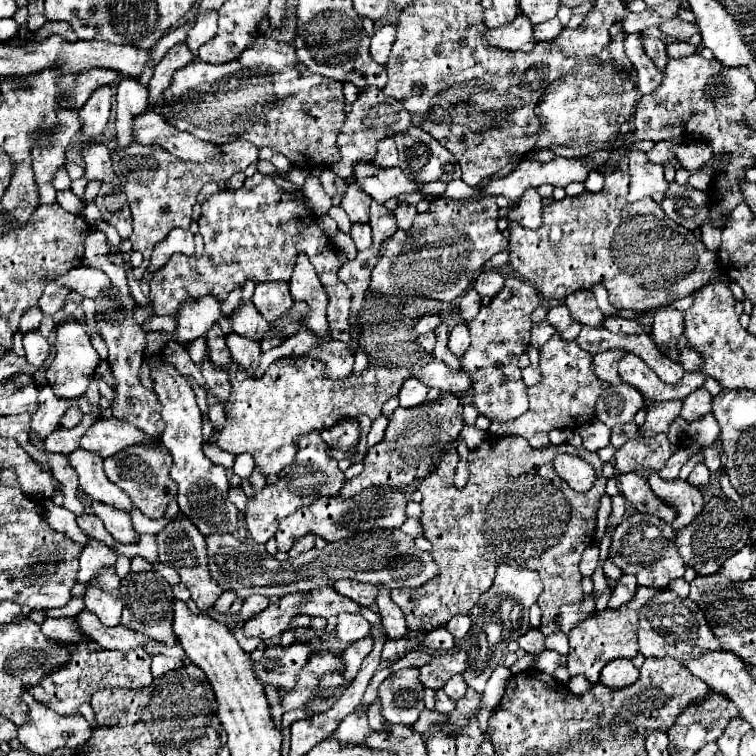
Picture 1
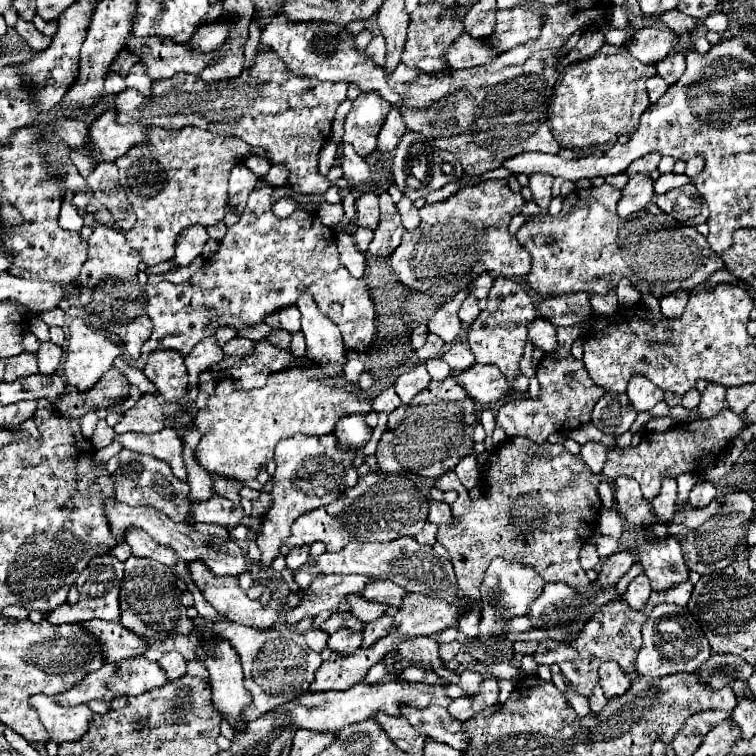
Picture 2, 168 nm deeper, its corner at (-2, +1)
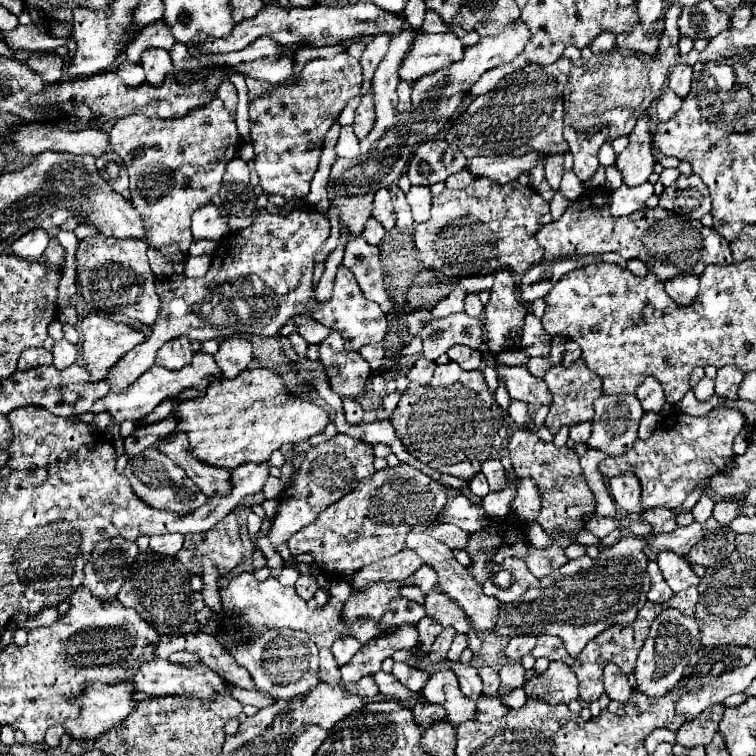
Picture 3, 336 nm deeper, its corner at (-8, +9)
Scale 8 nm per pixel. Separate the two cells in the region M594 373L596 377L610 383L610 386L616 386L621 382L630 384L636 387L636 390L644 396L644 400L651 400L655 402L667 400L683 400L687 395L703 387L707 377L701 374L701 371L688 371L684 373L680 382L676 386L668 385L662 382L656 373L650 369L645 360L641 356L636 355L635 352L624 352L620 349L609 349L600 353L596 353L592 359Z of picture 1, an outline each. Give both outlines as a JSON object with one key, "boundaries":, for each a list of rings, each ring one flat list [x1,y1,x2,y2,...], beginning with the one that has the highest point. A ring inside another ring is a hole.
{"boundaries":[[[609,349,596,353,592,359,596,377,610,383,610,386,620,384,621,377,618,372,618,361,624,353,624,350,620,349]],[[625,352,618,361,618,372,621,382,636,387,644,396,644,400,655,402,667,400,683,400,687,395,703,387,707,377,701,371,684,373,676,386,662,382,650,369,645,360,635,352]]]}

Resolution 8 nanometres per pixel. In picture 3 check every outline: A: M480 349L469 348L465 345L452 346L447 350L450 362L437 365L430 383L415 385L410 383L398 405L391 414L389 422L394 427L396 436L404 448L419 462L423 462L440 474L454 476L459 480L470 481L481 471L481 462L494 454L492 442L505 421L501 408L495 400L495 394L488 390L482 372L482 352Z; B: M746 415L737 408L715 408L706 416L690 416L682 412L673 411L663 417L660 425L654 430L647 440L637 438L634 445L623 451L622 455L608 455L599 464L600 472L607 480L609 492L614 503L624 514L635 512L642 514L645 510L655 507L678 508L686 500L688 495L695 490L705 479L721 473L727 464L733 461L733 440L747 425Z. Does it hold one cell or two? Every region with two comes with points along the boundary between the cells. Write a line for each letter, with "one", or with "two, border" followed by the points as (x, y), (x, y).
A: two, border (450, 361), (455, 361), (464, 369), (481, 369)
B: two, border (607, 480), (613, 475), (632, 472), (641, 486), (641, 506), (644, 511)

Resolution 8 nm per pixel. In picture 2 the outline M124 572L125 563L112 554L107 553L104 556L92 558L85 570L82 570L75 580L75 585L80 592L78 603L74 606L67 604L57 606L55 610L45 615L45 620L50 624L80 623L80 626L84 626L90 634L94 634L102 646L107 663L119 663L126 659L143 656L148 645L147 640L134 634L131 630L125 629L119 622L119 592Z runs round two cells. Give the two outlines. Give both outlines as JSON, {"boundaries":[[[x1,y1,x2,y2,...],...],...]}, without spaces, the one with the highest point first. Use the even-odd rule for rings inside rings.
{"boundaries":[[[107,553,104,556,92,558,75,580,75,585,80,592,78,603,74,606,67,604,57,606,55,610,45,615,45,620,55,625,82,623,92,619,105,620,109,623,118,622,120,620,119,592,124,572,125,563,112,554]],[[92,619,80,623,102,646,107,663,119,663,126,659,134,659,145,654,148,642,142,637,125,629,121,622,105,622]]]}

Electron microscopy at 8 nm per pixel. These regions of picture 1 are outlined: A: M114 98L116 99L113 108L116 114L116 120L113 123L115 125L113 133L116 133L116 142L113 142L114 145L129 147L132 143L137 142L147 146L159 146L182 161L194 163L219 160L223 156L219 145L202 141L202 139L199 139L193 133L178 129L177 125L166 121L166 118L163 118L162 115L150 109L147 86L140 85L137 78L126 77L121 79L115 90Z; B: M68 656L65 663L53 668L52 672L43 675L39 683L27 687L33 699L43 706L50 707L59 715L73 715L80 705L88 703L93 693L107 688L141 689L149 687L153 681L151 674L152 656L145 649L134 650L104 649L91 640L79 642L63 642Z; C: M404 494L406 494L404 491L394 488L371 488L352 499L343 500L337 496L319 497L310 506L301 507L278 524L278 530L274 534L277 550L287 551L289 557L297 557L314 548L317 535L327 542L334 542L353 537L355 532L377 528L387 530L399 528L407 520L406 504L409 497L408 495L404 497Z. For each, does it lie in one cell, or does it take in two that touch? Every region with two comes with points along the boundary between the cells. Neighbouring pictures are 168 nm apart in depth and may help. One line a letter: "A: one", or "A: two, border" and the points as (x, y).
A: two, border (149, 109), (134, 120), (133, 138), (135, 141)
B: one
C: two, border (316, 535), (312, 531), (306, 532), (291, 545), (288, 551)

